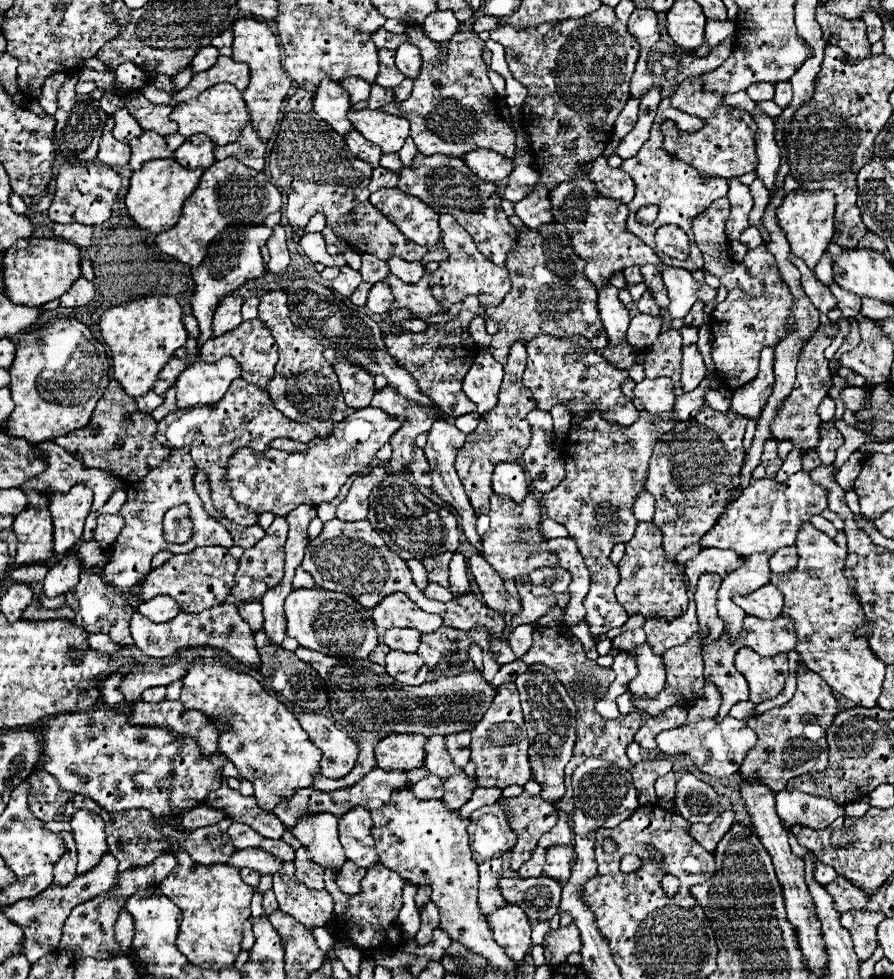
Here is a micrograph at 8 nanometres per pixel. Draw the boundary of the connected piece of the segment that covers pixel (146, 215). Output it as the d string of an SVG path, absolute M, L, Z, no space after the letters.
M157 158L151 162L143 162L141 170L133 172L131 186L129 186L129 192L125 196L129 216L141 228L145 228L153 234L159 234L163 230L173 228L177 224L177 220L181 218L183 202L197 188L201 174L203 174L203 170L187 170L181 164L177 164L175 158Z

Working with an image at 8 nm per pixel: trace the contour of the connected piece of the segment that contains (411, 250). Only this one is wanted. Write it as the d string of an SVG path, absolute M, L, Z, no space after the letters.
M295 90L293 96L287 98L283 120L269 154L269 174L273 184L287 194L285 216L293 230L305 228L315 212L325 212L327 244L345 240L355 250L375 254L381 260L399 256L409 262L419 262L429 250L407 240L407 236L369 202L371 192L367 186L371 172L373 168L355 158L345 140L325 120L319 120L313 110L311 92Z

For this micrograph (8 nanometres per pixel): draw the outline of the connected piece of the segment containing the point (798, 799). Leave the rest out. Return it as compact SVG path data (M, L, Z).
M781 790L777 794L777 814L787 826L805 824L811 828L827 828L835 818L843 816L843 806L833 800L809 796L795 790Z

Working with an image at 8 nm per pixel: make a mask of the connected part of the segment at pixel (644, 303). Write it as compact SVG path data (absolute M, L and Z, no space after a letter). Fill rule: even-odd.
M649 292L643 294L643 298L637 304L637 310L643 312L643 314L651 314L651 316L659 316L659 312L661 312L661 308L655 304L655 300L651 300Z

